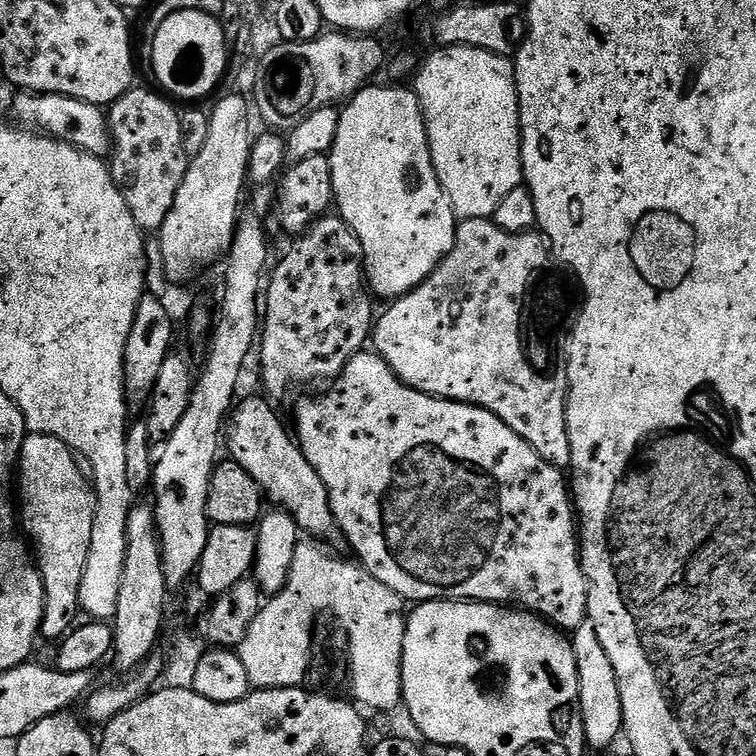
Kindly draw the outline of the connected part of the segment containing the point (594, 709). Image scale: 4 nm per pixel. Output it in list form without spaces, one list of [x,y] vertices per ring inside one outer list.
[[[583,623],[571,633],[574,658],[578,662],[578,690],[580,699],[578,707],[584,742],[589,749],[608,748],[616,739],[621,739],[624,731],[624,715],[622,714],[622,694],[618,690],[618,678],[614,674],[614,666],[606,650],[602,650],[602,642],[598,642],[598,634],[594,634],[594,626]]]

